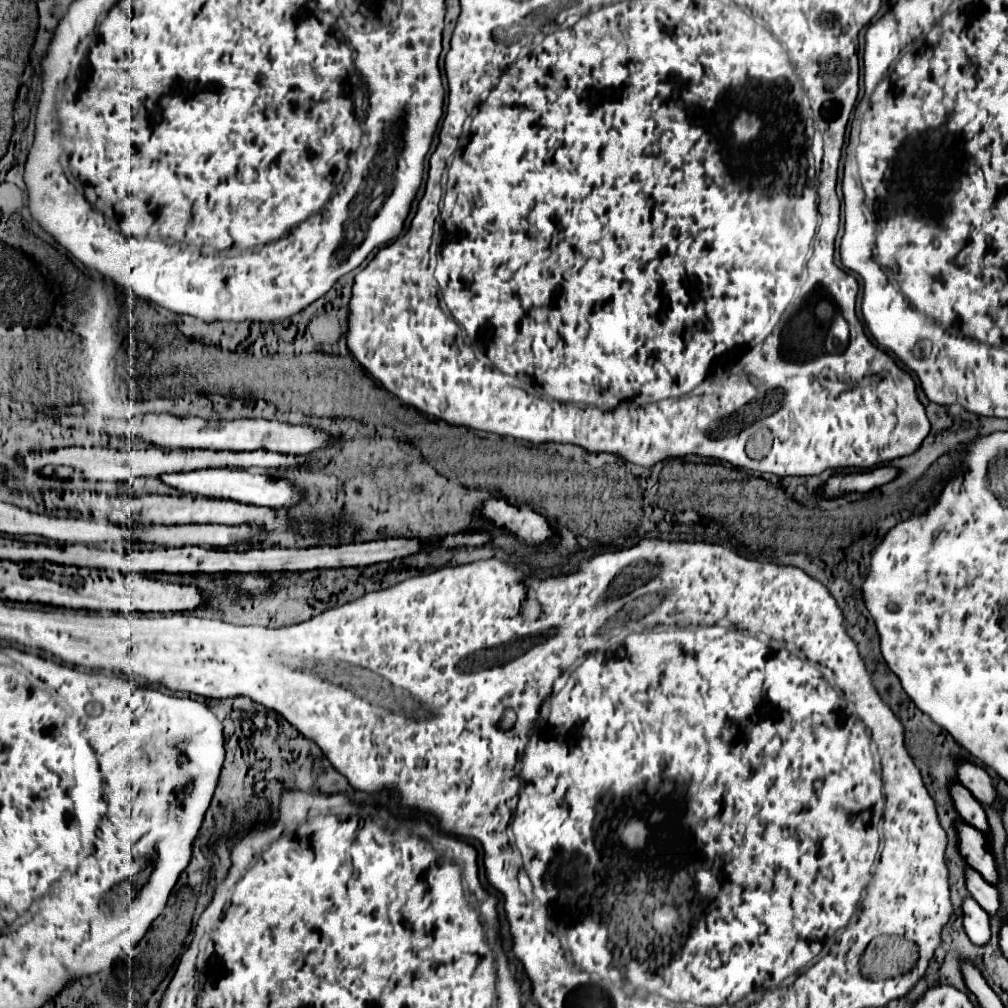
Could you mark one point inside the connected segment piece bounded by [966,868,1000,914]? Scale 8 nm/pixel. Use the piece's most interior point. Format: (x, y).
(985, 894)

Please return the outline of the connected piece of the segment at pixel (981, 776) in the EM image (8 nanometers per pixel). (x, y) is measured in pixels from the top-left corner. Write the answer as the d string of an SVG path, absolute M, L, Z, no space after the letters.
M962 760L962 764L958 764L958 782L966 786L972 792L972 796L982 804L992 804L996 800L990 776L984 772L984 768L968 760Z

